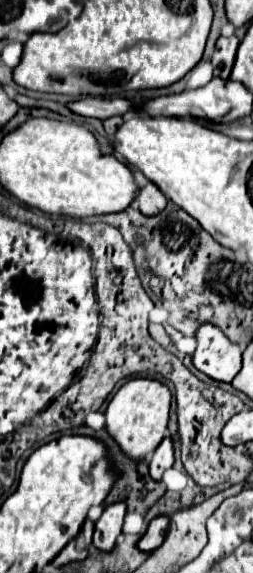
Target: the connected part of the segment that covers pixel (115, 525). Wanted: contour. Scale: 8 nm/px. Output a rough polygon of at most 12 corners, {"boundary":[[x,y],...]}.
{"boundary":[[109,504],[95,522],[93,544],[111,550],[121,534],[127,506]]}

